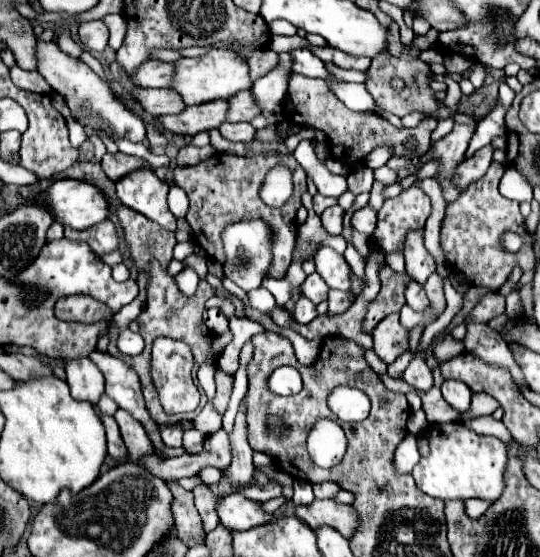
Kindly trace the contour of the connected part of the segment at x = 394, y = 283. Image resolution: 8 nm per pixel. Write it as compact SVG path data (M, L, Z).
M383 265L381 271L379 271L379 277L381 277L381 291L379 295L375 297L375 301L369 303L367 307L367 315L363 319L363 329L365 333L371 333L373 327L387 315L391 313L397 313L401 311L401 307L405 305L405 297L403 297L403 291L405 291L405 283L409 283L409 275L399 275L395 273L391 267Z

